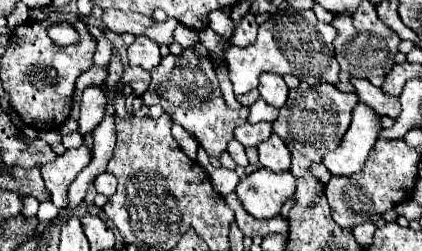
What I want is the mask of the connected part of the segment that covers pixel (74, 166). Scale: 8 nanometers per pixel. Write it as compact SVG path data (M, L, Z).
M82 145L78 149L66 149L64 155L58 155L54 161L40 165L44 183L52 193L54 205L58 205L60 209L68 207L66 189L88 163L90 163L90 151L86 145Z

